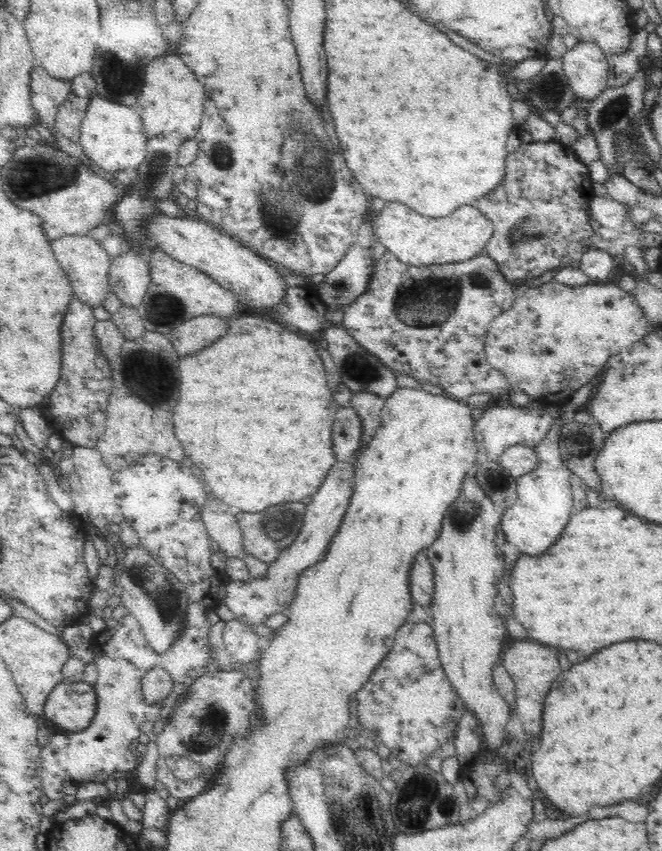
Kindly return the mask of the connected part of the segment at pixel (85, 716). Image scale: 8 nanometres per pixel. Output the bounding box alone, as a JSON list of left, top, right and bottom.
[43,679,97,732]

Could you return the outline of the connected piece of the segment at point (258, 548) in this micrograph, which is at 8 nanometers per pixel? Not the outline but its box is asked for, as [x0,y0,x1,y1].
[236,504,305,563]

